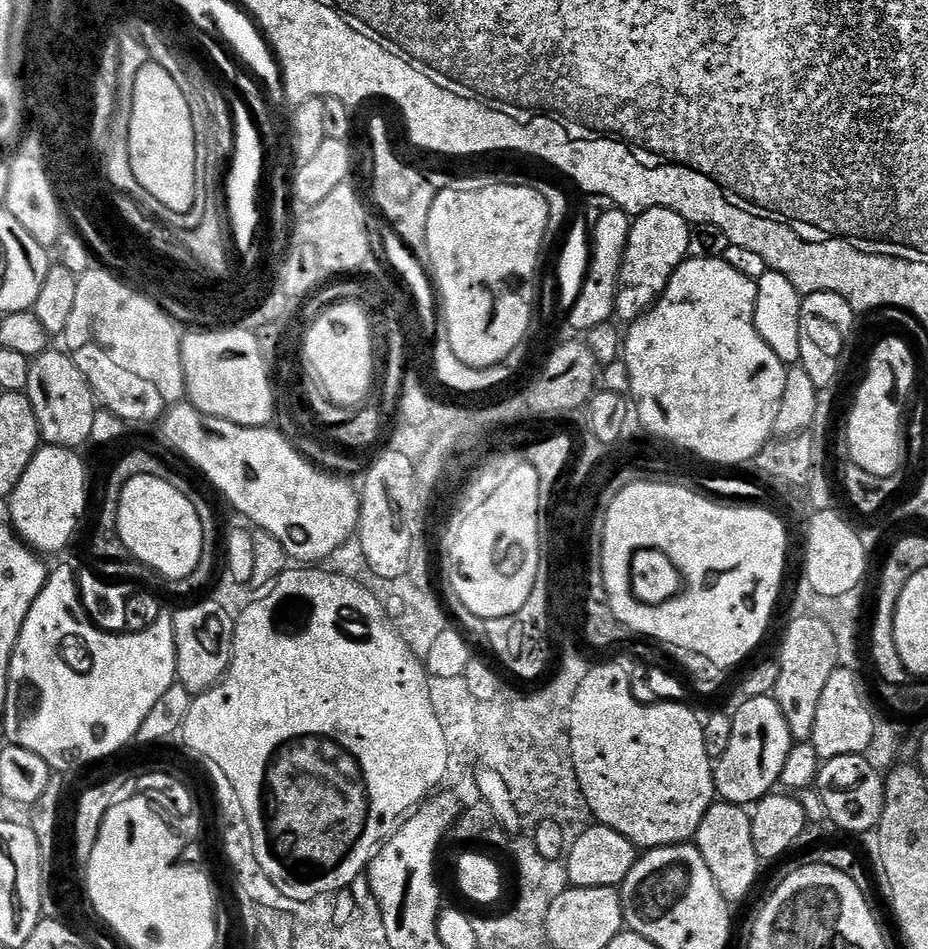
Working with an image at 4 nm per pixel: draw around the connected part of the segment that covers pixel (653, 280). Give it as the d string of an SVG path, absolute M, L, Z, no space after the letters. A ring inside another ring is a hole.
M651 208L648 212L639 213L631 225L624 261L620 267L620 286L616 290L615 315L621 316L624 322L643 316L667 290L678 266L689 259L690 225L674 210Z

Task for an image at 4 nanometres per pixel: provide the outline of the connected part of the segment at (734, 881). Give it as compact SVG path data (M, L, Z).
M713 803L706 818L702 818L702 826L698 826L694 843L702 858L706 858L706 866L710 866L710 874L714 874L714 882L718 882L718 890L722 890L725 900L744 900L751 894L762 861L758 850L754 850L751 815L741 805Z

